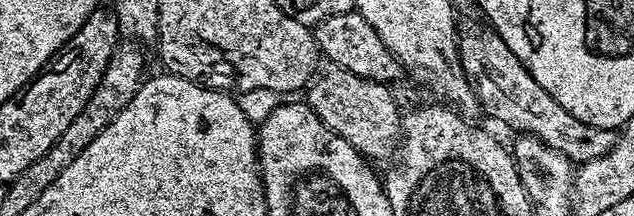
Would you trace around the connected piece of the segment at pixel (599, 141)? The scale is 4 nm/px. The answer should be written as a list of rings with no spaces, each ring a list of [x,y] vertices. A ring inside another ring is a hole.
[[[484,19],[469,20],[460,25],[457,34],[457,49],[461,55],[461,65],[469,79],[477,103],[482,109],[486,108],[495,119],[509,128],[518,128],[521,134],[528,134],[539,138],[551,150],[559,150],[572,160],[574,165],[580,166],[607,154],[615,146],[618,133],[611,128],[591,126],[587,122],[579,122],[575,114],[563,110],[539,82],[515,58],[511,46],[503,42],[503,38]]]

